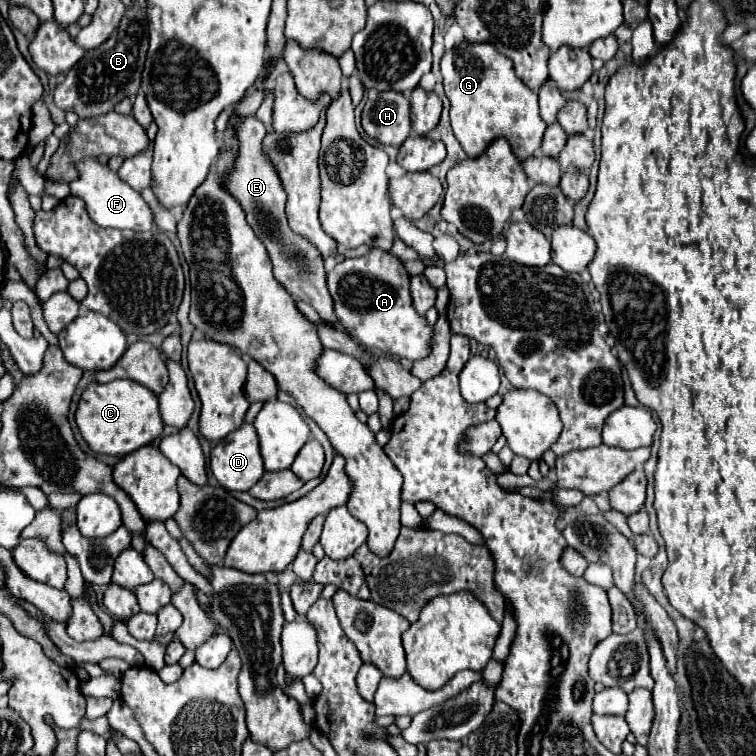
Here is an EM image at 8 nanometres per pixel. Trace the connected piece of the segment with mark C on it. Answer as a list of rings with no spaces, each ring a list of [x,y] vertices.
[[[127,379],[111,381],[105,385],[91,383],[79,401],[75,421],[83,439],[95,453],[113,457],[125,457],[139,447],[153,443],[163,433],[163,419],[159,413],[157,395],[153,391],[147,391],[147,387]]]

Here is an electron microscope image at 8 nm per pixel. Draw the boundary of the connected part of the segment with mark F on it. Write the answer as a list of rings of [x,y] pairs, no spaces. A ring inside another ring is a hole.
[[[85,159],[83,163],[79,163],[77,169],[79,169],[79,179],[71,181],[71,193],[85,201],[91,219],[99,227],[131,229],[131,231],[153,229],[153,211],[149,209],[145,199],[135,189],[131,189],[125,181],[121,181],[117,173],[109,171],[107,165],[101,165],[97,159]]]

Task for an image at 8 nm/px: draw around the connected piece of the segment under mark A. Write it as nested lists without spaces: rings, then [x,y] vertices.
[[[379,247],[371,249],[363,257],[343,259],[327,275],[329,293],[335,301],[335,313],[339,321],[359,343],[365,347],[375,347],[375,351],[387,351],[389,355],[399,355],[405,363],[413,363],[429,355],[429,343],[433,329],[427,325],[425,317],[415,315],[409,295],[409,273],[403,261],[399,261],[389,251]]]

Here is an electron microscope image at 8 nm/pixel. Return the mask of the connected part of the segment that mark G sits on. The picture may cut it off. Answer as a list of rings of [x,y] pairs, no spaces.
[[[463,39],[457,47],[443,53],[441,73],[443,73],[445,95],[451,101],[451,127],[453,127],[455,137],[459,139],[461,147],[465,149],[467,157],[477,157],[497,137],[507,137],[507,141],[509,141],[509,145],[511,145],[511,149],[519,161],[527,159],[529,155],[533,155],[539,149],[539,143],[543,139],[543,131],[547,125],[539,117],[537,93],[531,91],[525,83],[521,83],[521,79],[513,71],[511,59],[501,55],[495,49],[495,45],[491,45],[491,43],[469,43]]]

